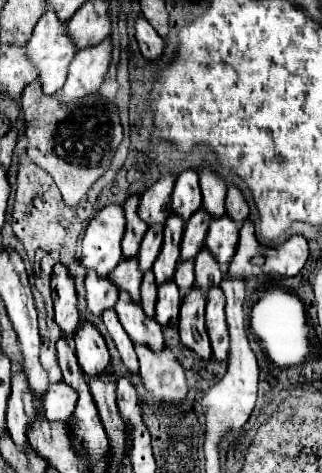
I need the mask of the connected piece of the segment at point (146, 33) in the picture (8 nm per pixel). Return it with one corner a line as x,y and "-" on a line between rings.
142,17
136,19
134,27
136,27
136,41
138,41
138,47
144,53
144,57
146,59
160,57
160,53
164,49
164,39
154,31
154,27

